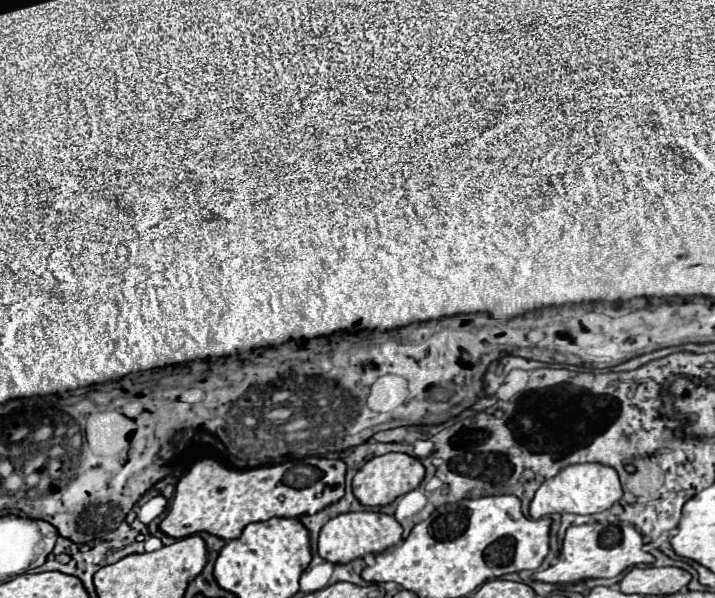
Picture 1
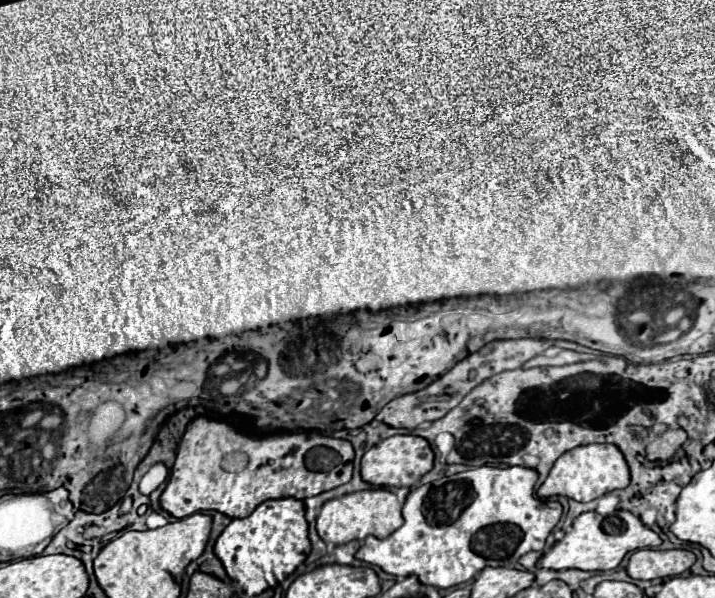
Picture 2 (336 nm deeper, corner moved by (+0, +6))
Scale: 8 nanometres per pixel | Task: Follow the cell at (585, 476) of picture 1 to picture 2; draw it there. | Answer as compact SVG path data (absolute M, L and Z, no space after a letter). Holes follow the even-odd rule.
M585 444L577 446L555 462L551 468L547 480L539 486L537 496L539 498L551 498L551 496L565 496L573 498L577 502L591 502L607 492L627 488L631 482L629 478L629 466L621 454L621 450L615 444Z

